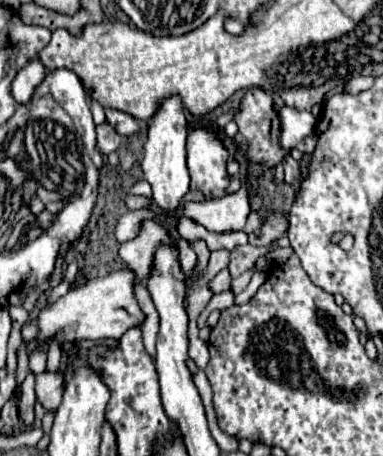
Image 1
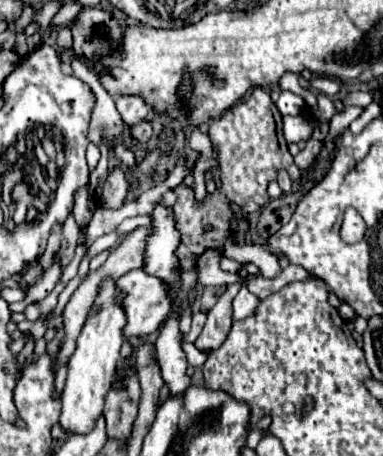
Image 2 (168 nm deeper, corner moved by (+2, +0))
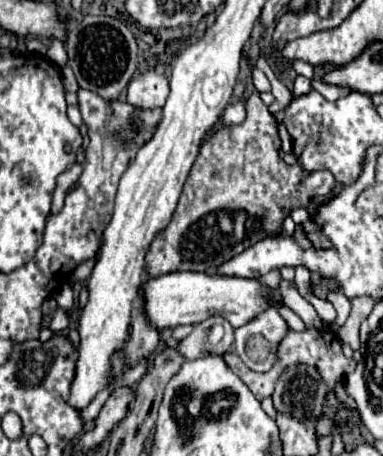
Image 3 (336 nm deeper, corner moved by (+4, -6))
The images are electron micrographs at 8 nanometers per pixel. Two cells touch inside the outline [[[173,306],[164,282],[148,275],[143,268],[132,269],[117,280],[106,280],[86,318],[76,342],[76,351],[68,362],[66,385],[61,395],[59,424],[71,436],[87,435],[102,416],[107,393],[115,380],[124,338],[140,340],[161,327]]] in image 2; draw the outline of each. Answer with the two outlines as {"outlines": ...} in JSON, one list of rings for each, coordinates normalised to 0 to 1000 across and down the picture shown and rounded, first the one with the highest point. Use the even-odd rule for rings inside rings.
{"outlines":[[[[363,588],[334,594],[300,614],[300,623],[305,638],[321,643],[319,658],[311,662],[324,675],[329,695],[329,713],[319,719],[321,741],[345,748],[345,739],[360,739],[355,746],[366,746],[379,737],[410,730],[452,671],[452,658],[441,649],[431,621],[413,607],[386,603],[373,588]]],[[[277,614],[261,632],[256,651],[245,660],[245,671],[225,697],[225,711],[211,721],[209,737],[198,750],[198,770],[178,794],[178,814],[172,844],[159,866],[159,908],[154,912],[154,930],[162,941],[185,956],[227,954],[248,939],[251,923],[266,912],[269,893],[279,862],[300,833],[305,820],[305,800],[316,785],[316,761],[321,759],[324,741],[319,719],[329,713],[329,695],[324,675],[316,664],[321,643],[303,634],[300,614]]]]}

